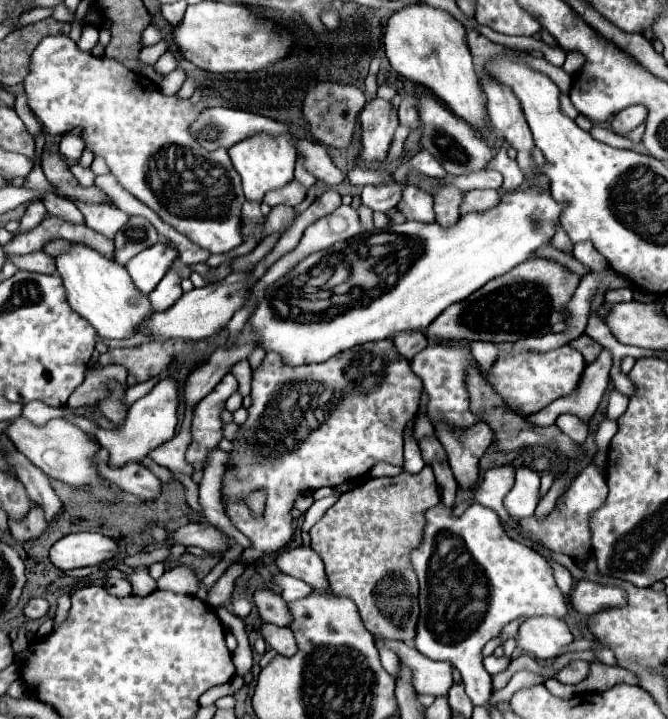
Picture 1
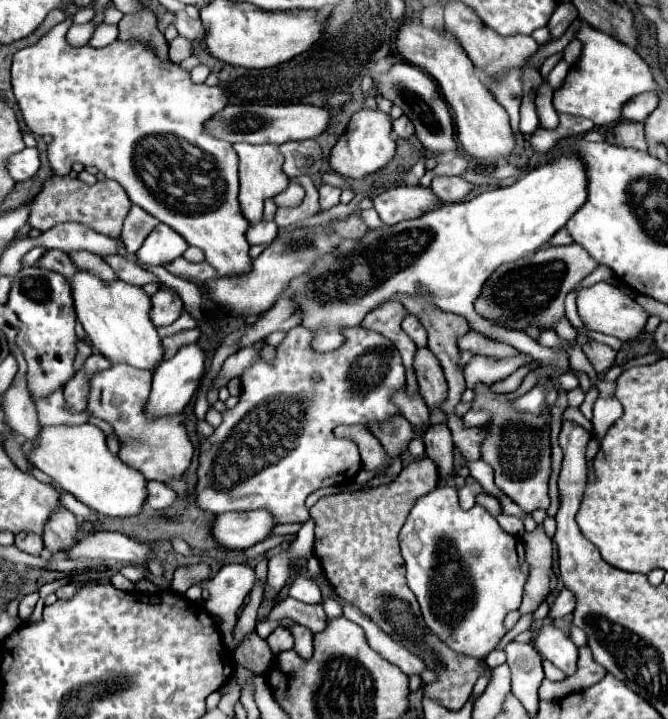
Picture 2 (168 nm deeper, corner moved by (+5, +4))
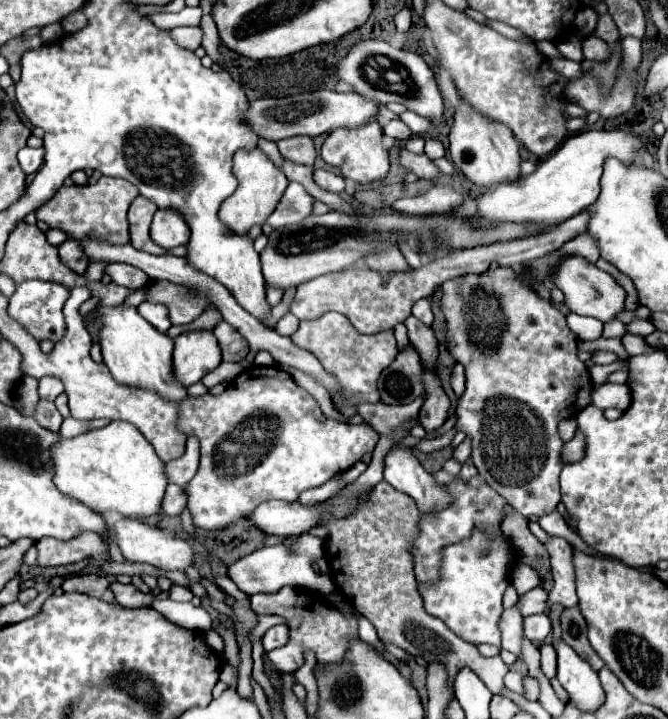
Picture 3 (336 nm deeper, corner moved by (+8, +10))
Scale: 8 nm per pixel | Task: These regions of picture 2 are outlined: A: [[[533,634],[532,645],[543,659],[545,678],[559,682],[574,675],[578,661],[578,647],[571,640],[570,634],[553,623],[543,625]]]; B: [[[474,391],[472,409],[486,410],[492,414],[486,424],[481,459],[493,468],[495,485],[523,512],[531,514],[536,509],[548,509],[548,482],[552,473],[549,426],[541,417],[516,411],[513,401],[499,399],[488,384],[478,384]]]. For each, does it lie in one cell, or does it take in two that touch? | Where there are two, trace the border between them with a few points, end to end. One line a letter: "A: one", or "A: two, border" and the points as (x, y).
A: two, border (543, 660), (549, 660), (568, 675)
B: one

